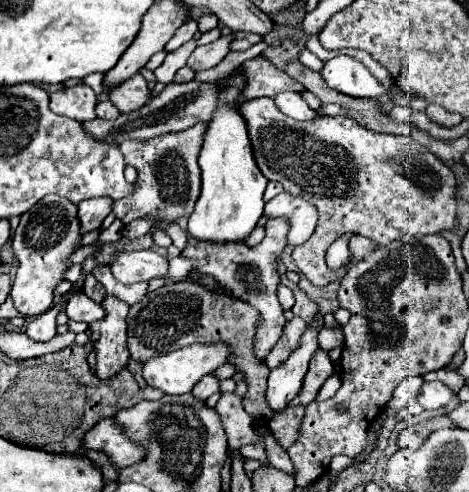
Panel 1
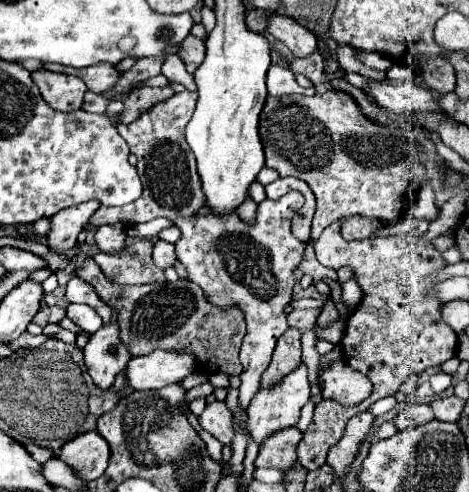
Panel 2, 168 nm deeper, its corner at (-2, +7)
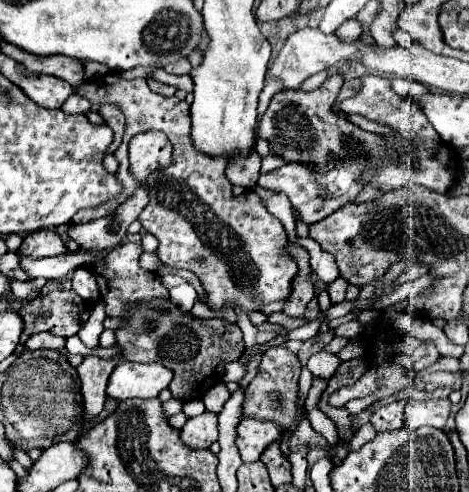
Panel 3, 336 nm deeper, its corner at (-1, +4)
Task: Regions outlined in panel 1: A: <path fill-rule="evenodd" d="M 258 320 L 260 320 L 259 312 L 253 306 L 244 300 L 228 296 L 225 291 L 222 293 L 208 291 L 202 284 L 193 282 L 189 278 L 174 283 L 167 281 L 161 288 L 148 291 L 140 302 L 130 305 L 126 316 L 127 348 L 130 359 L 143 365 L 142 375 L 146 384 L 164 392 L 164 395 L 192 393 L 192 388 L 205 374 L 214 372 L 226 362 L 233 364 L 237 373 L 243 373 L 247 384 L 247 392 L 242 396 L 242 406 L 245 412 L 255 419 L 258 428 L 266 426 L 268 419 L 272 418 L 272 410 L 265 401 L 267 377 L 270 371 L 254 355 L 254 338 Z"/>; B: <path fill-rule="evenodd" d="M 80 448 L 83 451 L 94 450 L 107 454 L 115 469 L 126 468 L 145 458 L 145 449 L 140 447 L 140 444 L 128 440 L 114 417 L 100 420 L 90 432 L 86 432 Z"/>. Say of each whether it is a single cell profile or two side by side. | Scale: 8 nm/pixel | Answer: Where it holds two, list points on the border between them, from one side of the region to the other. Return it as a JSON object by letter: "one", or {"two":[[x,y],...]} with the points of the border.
{"A":{"two":[[227,361],[230,350],[222,341],[217,341],[191,343],[150,357],[141,364]]},"B":"one"}

